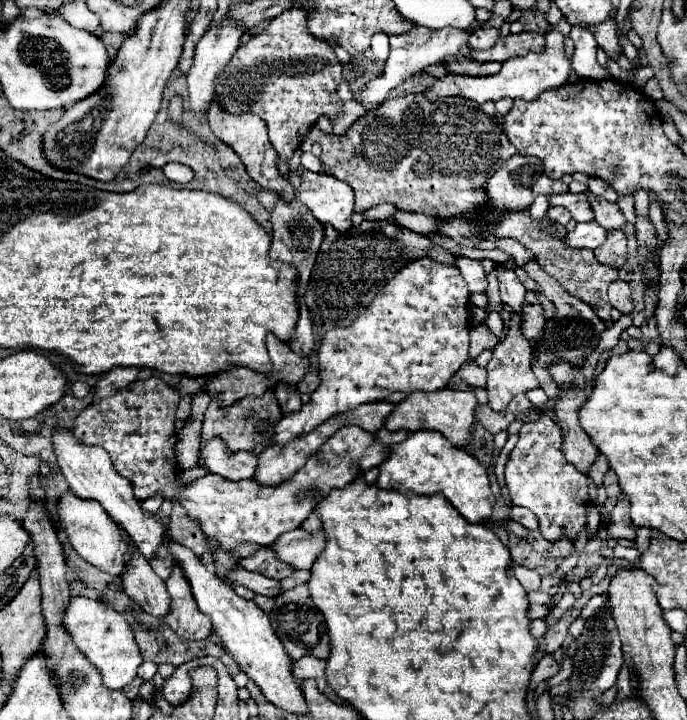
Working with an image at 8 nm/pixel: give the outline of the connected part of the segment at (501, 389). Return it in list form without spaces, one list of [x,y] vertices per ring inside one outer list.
[[[510,328],[510,334],[506,334],[504,342],[500,342],[496,348],[494,348],[494,356],[492,360],[488,362],[486,370],[488,370],[488,384],[486,384],[486,390],[488,390],[488,404],[490,408],[494,410],[504,410],[508,406],[508,402],[520,394],[520,392],[526,392],[530,388],[536,388],[538,386],[538,380],[534,378],[532,370],[530,370],[530,360],[532,360],[532,348],[530,348],[530,342],[522,336],[520,328]]]

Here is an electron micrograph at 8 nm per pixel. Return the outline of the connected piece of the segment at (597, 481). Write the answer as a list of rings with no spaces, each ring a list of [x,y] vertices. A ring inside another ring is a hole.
[[[598,456],[596,462],[592,464],[590,472],[588,472],[588,476],[590,476],[590,480],[592,480],[592,484],[594,484],[596,488],[602,486],[602,478],[604,478],[606,470],[608,470],[608,462],[606,462],[606,458],[604,458],[604,456]]]

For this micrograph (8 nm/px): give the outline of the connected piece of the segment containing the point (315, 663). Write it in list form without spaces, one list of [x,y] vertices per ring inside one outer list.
[[[304,654],[298,660],[292,660],[292,674],[296,680],[306,680],[312,678],[318,682],[318,688],[324,690],[326,686],[326,678],[324,678],[324,668],[326,668],[326,660],[318,660],[312,654]]]

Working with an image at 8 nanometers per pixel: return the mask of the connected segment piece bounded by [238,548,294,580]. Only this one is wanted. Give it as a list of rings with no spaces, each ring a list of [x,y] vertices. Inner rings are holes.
[[[260,548],[254,556],[240,558],[238,564],[250,572],[258,572],[258,574],[262,574],[266,578],[274,578],[274,580],[288,578],[294,572],[294,568],[290,564],[282,564],[274,556],[274,552],[270,552],[270,548]]]

